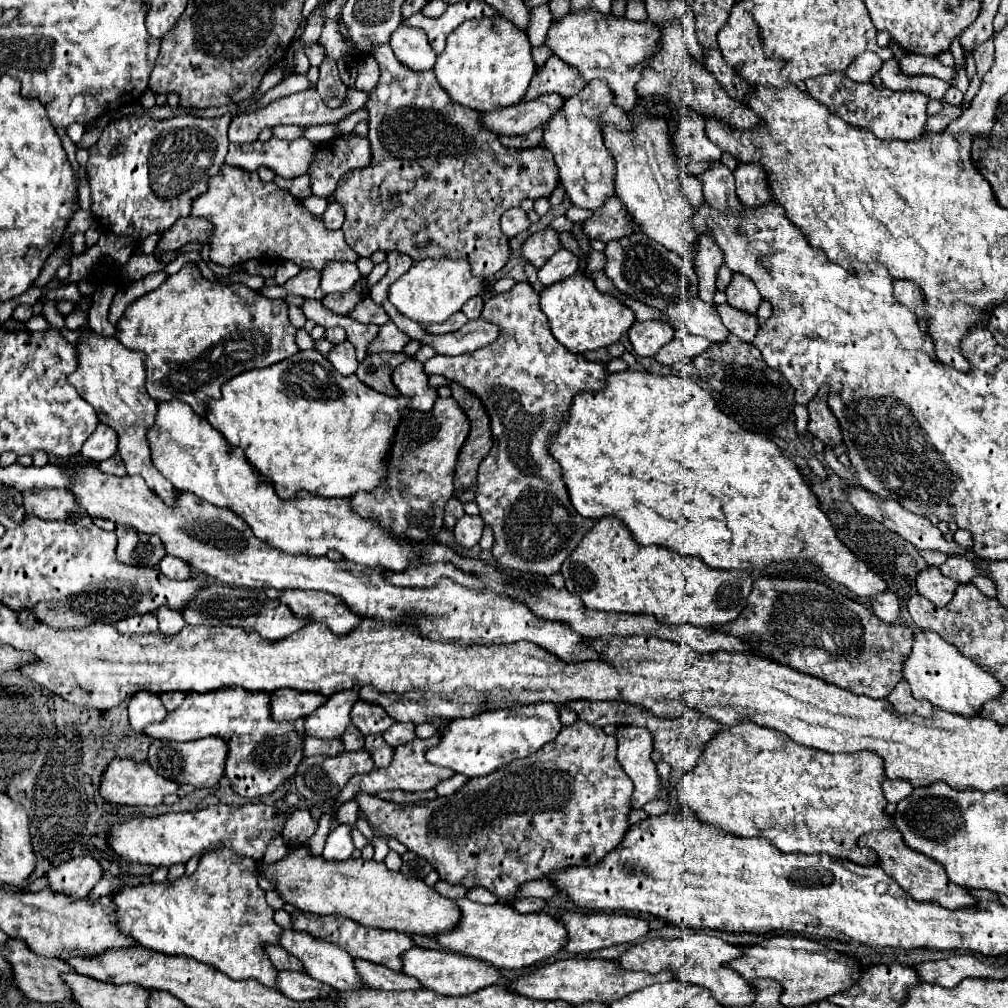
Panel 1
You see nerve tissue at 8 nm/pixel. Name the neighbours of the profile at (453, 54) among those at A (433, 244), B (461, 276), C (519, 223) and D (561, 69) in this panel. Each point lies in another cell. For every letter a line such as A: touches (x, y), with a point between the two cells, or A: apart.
A: touches (450, 96)
B: apart
C: apart
D: touches (528, 85)

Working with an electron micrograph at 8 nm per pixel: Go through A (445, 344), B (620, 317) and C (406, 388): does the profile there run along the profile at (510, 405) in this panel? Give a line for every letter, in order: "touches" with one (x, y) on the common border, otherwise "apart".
A: touches (479, 347)
B: touches (552, 332)
C: touches (423, 370)

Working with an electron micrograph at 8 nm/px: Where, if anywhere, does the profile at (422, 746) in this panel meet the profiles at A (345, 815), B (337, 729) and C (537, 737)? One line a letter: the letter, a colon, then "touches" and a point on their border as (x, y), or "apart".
A: touches (345, 801)
B: apart
C: touches (435, 763)

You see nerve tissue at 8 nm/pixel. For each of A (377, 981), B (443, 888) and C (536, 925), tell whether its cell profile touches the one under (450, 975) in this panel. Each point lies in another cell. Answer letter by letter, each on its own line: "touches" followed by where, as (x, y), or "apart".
A: touches (413, 978)
B: apart
C: touches (472, 957)

